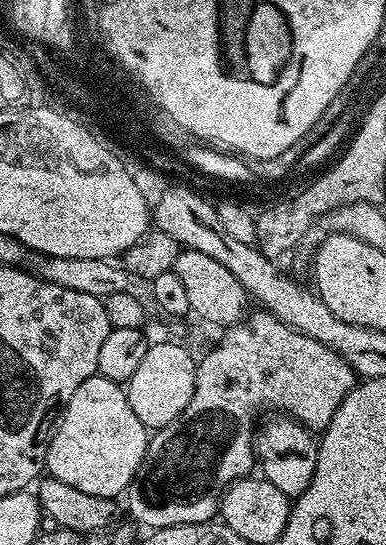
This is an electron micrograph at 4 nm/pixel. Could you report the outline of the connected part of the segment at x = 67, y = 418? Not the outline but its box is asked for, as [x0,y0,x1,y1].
[45,374,148,499]

